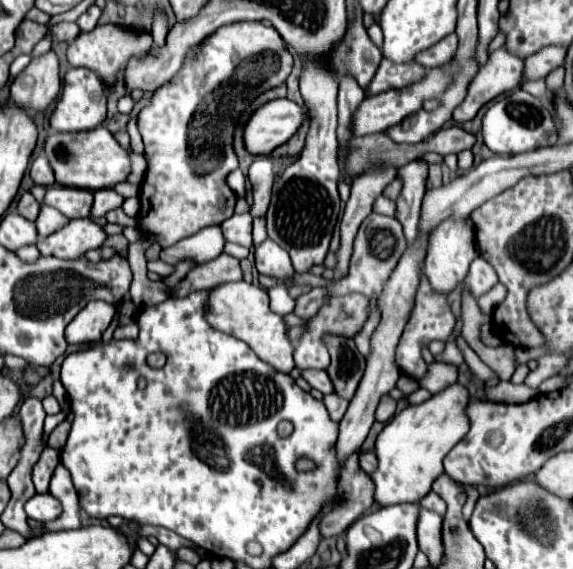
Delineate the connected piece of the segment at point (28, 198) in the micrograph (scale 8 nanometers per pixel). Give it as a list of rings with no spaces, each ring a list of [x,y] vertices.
[[[30,191],[22,193],[22,197],[18,201],[18,213],[22,217],[26,217],[28,221],[34,221],[38,217],[38,211],[40,211],[40,203],[34,199],[34,195]]]

